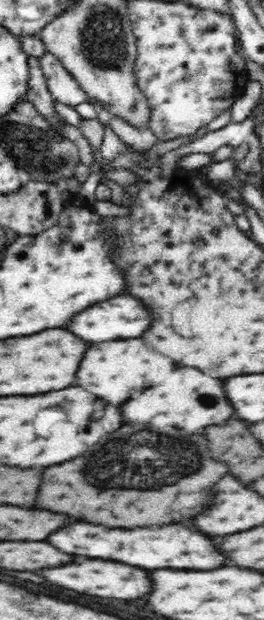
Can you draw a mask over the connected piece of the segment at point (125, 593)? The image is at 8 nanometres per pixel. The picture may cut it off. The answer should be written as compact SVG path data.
M86 559L76 565L66 565L60 569L46 569L42 571L44 577L56 585L62 585L66 589L74 589L78 593L94 595L94 597L110 597L110 599L124 599L124 601L136 601L146 595L146 569L130 567L124 563L114 561L102 561L102 559Z

